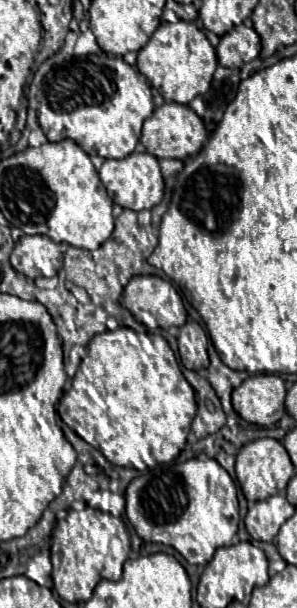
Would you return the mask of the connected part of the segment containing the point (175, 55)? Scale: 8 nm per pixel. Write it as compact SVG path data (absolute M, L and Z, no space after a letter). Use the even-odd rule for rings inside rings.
M162 22L152 34L150 42L138 52L138 70L150 80L150 84L164 96L166 102L190 104L198 94L206 94L212 82L212 74L218 66L216 50L208 38L192 22Z

